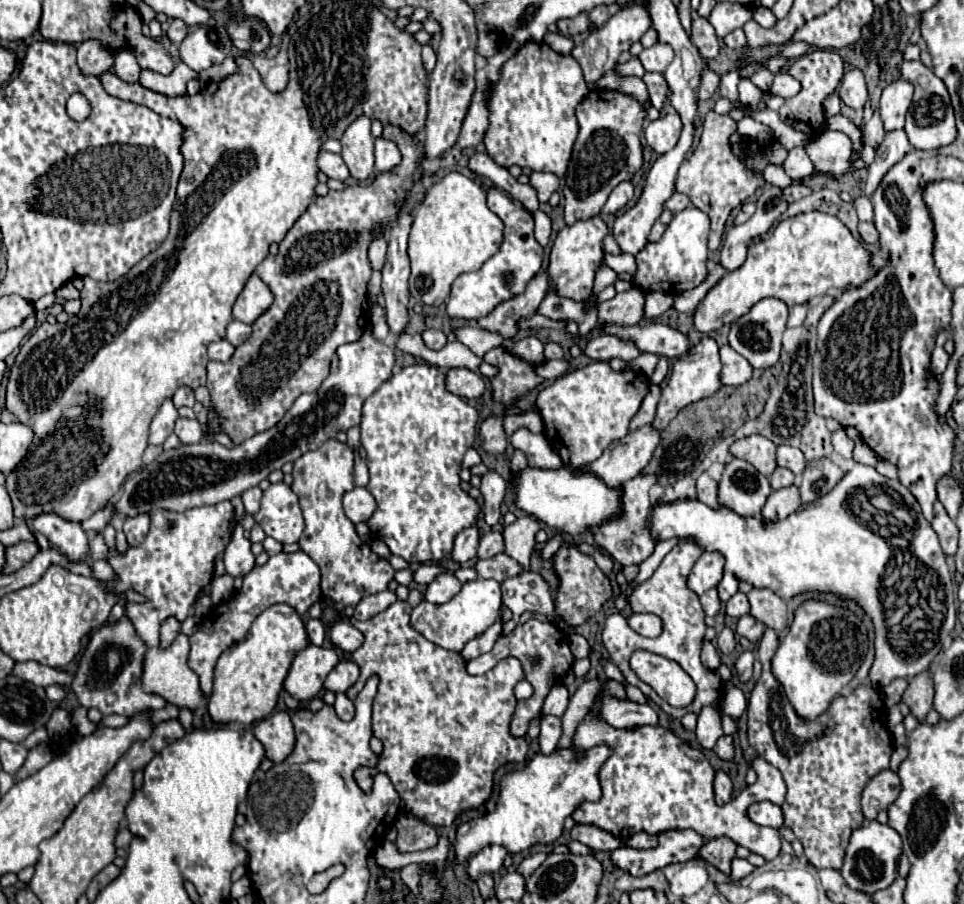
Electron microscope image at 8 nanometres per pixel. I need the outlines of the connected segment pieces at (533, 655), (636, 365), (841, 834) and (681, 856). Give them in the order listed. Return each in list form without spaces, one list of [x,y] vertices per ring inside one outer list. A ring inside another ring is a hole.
[[[532,617],[530,621],[526,621],[522,627],[516,627],[512,633],[508,635],[500,635],[496,645],[492,647],[492,651],[480,655],[478,659],[472,659],[468,661],[466,669],[470,675],[484,675],[490,667],[494,667],[500,659],[504,657],[516,657],[520,659],[524,671],[526,671],[526,679],[532,683],[534,687],[534,695],[526,701],[518,701],[516,705],[516,711],[514,711],[514,717],[512,717],[512,725],[510,725],[510,731],[514,737],[524,737],[526,731],[528,731],[528,725],[534,717],[538,717],[540,709],[542,709],[542,703],[548,695],[548,691],[570,671],[572,663],[574,663],[574,655],[570,653],[570,647],[568,647],[568,635],[564,631],[560,631],[554,623],[550,623],[548,619],[540,619],[540,617]]]
[[[640,353],[636,359],[628,361],[626,363],[626,369],[632,369],[632,371],[640,371],[644,375],[652,375],[654,369],[656,369],[656,363],[658,363],[658,355],[648,355],[648,353]]]
[[[766,627],[762,639],[758,641],[758,659],[762,663],[762,677],[758,679],[750,703],[748,703],[748,741],[756,749],[756,753],[780,769],[788,793],[786,801],[782,803],[784,811],[784,825],[790,827],[798,841],[804,847],[804,855],[816,869],[840,869],[844,861],[844,851],[850,841],[854,829],[864,823],[864,815],[860,809],[860,795],[866,783],[878,775],[880,771],[888,769],[890,753],[892,753],[892,739],[886,729],[886,709],[880,693],[870,685],[856,687],[848,697],[836,697],[826,713],[822,713],[816,721],[800,719],[790,701],[786,699],[782,685],[776,681],[770,669],[770,659],[778,649],[778,635]]]
[[[690,829],[664,831],[660,833],[658,847],[654,849],[620,847],[612,853],[612,861],[616,867],[628,871],[630,875],[642,877],[670,863],[682,863],[682,861],[694,859],[702,845],[704,845],[702,837]]]

